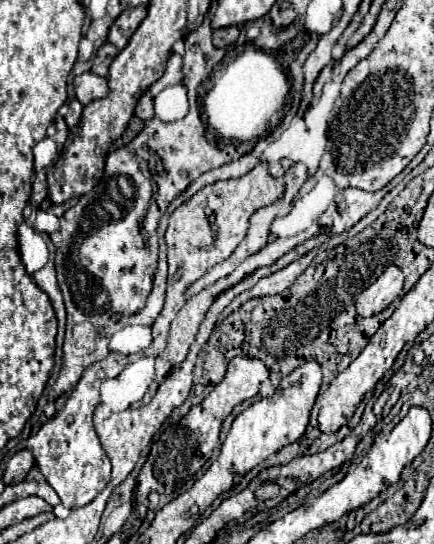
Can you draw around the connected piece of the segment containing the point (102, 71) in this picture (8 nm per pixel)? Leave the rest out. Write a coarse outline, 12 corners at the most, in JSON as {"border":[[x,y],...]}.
{"border":[[105,44],[93,58],[91,72],[107,76],[109,64],[117,56],[113,44]]}

